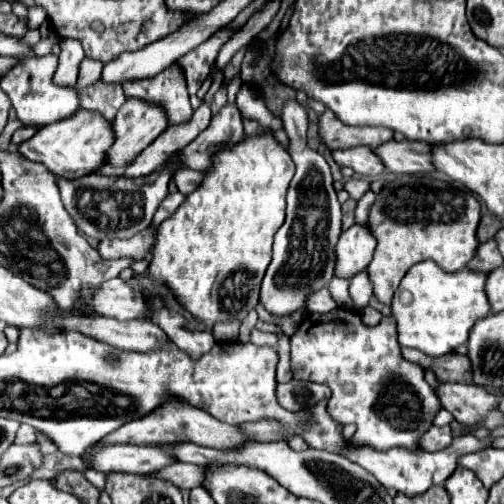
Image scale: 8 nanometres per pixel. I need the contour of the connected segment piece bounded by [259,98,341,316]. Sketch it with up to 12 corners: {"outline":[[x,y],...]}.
{"outline":[[295,98],[297,172],[259,302],[285,316],[331,282],[341,204]]}

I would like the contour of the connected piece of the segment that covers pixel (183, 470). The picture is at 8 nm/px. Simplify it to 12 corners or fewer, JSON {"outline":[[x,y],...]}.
{"outline":[[171,464],[157,476],[177,488],[201,486],[207,466]]}

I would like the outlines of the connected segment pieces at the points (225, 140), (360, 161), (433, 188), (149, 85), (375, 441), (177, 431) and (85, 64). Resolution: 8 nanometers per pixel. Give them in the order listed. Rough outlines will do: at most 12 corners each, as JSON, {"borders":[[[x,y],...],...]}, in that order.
{"borders":[[[235,104],[223,106],[187,148],[181,166],[205,172],[213,152],[243,136]],[[371,146],[335,150],[341,166],[357,174],[379,176],[385,172],[383,160]],[[395,176],[367,220],[367,272],[391,304],[417,262],[465,268],[479,202],[463,186]],[[175,62],[157,76],[127,80],[127,98],[161,104],[169,124],[193,114]],[[305,314],[297,380],[331,388],[353,446],[421,450],[435,410],[397,324]],[[177,400],[123,424],[95,446],[245,440],[237,426]],[[83,58],[77,86],[85,88],[101,76],[101,62]]]}

